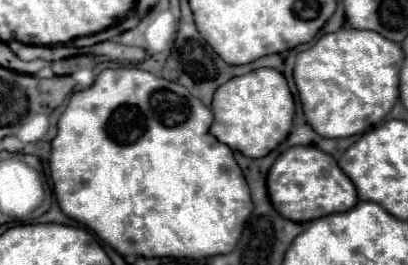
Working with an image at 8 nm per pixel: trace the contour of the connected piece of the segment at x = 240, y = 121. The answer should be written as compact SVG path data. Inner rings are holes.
M259 68L245 76L237 76L217 88L211 110L215 122L209 132L219 142L227 144L247 158L261 158L287 138L295 116L295 102L281 72L273 68Z

